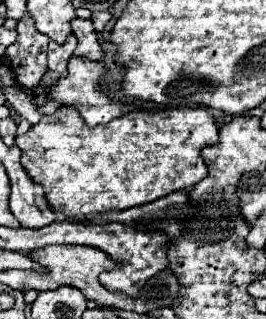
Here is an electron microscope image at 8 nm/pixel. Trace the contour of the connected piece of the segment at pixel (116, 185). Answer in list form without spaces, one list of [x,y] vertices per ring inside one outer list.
[[[60,107],[54,115],[44,115],[26,135],[16,137],[22,149],[22,167],[44,185],[46,199],[54,211],[66,217],[86,217],[104,211],[120,211],[156,201],[172,191],[190,189],[208,175],[208,165],[200,155],[204,145],[218,143],[218,125],[206,107],[178,107],[160,111],[130,111],[108,125],[88,127],[74,107]]]

